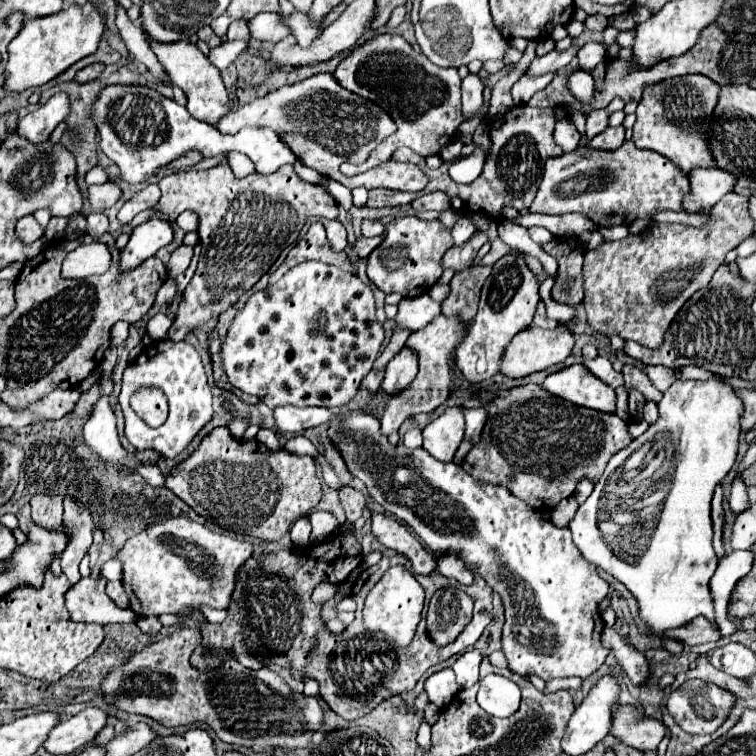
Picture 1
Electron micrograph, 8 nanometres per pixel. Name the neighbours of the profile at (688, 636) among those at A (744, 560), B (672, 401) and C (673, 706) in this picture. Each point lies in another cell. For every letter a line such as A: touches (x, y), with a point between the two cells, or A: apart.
A: touches (717, 628)
B: touches (687, 623)
C: apart

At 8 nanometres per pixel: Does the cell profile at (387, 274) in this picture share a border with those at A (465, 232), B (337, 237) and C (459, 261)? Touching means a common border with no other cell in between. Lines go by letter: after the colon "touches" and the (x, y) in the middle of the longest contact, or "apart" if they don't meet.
A: touches (451, 237)
B: apart
C: touches (443, 256)

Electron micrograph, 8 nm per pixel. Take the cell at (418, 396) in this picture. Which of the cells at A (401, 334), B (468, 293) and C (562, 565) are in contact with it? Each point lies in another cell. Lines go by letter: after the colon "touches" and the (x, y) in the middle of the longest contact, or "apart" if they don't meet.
A: touches (407, 338)
B: touches (455, 315)
C: touches (381, 430)

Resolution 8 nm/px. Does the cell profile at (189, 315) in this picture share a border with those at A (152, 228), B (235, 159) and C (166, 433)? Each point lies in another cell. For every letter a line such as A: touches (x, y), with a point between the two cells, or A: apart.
A: touches (164, 218)
B: touches (238, 177)
C: touches (174, 340)

